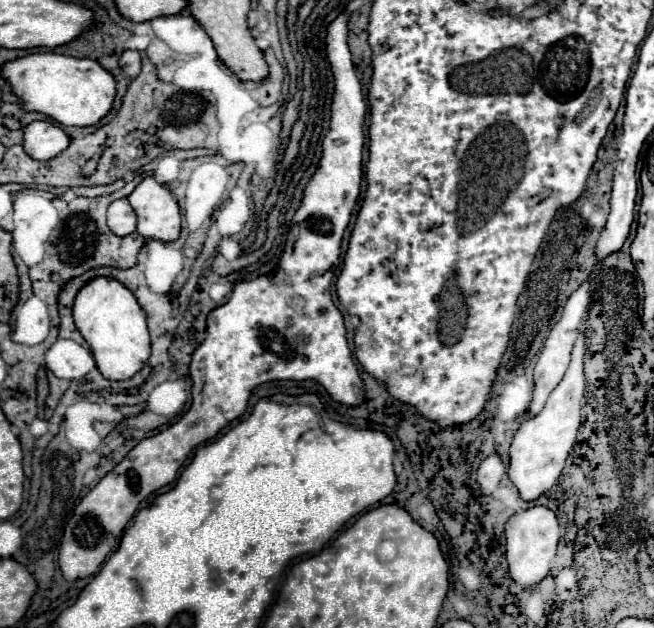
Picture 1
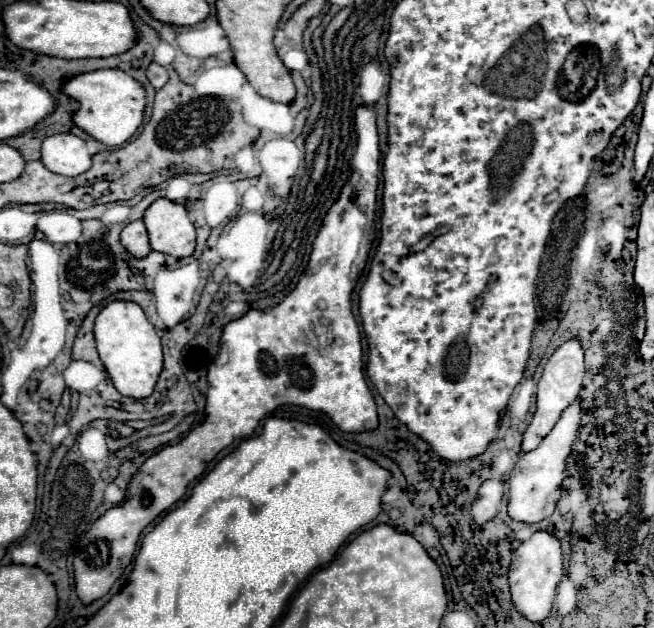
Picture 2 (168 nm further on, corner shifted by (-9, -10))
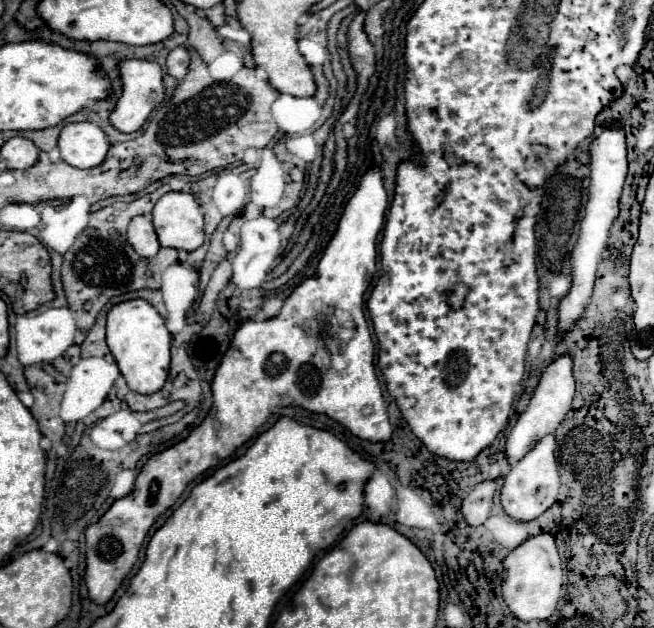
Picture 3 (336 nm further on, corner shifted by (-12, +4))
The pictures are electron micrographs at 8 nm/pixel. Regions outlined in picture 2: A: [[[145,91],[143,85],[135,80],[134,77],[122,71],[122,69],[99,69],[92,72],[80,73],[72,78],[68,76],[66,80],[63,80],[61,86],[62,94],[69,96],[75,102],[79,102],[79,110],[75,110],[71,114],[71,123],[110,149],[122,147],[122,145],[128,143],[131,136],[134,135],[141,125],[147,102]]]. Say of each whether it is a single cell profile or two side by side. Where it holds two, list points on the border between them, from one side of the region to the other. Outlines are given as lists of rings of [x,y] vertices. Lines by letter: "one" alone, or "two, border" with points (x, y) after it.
A: one

